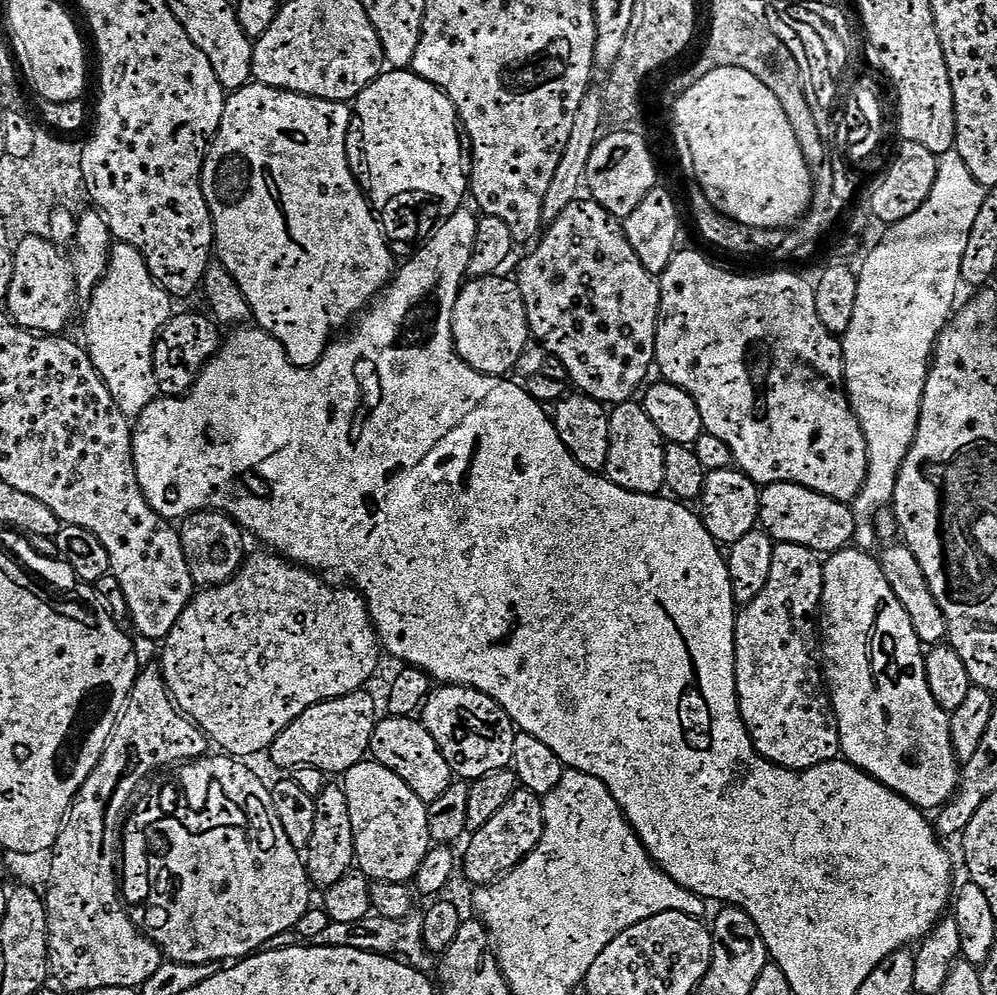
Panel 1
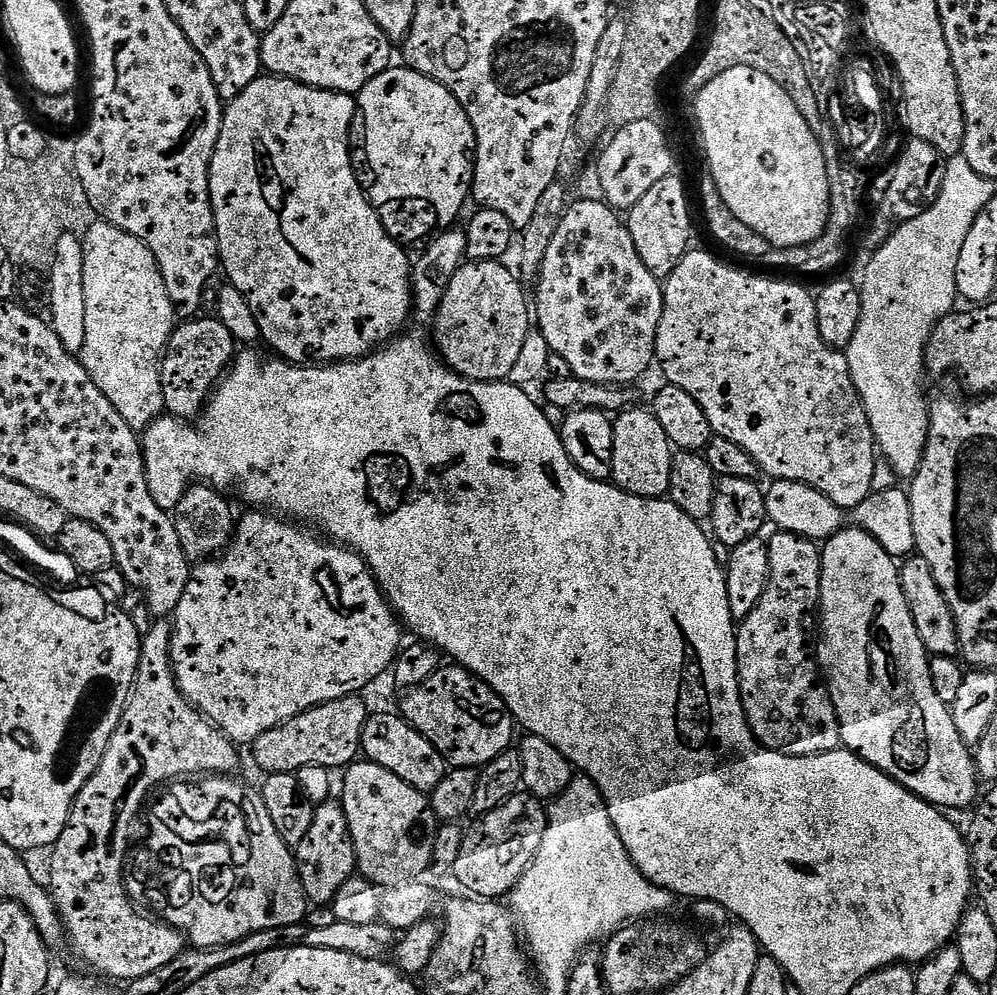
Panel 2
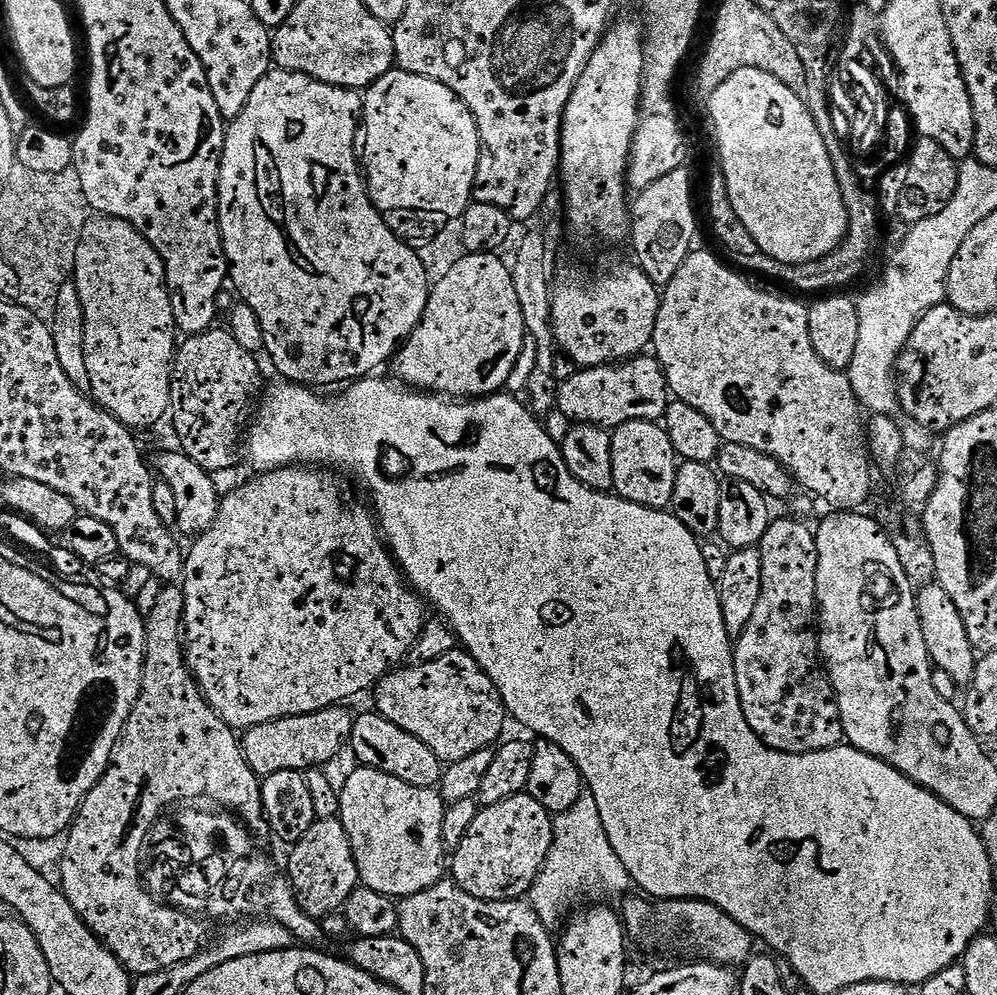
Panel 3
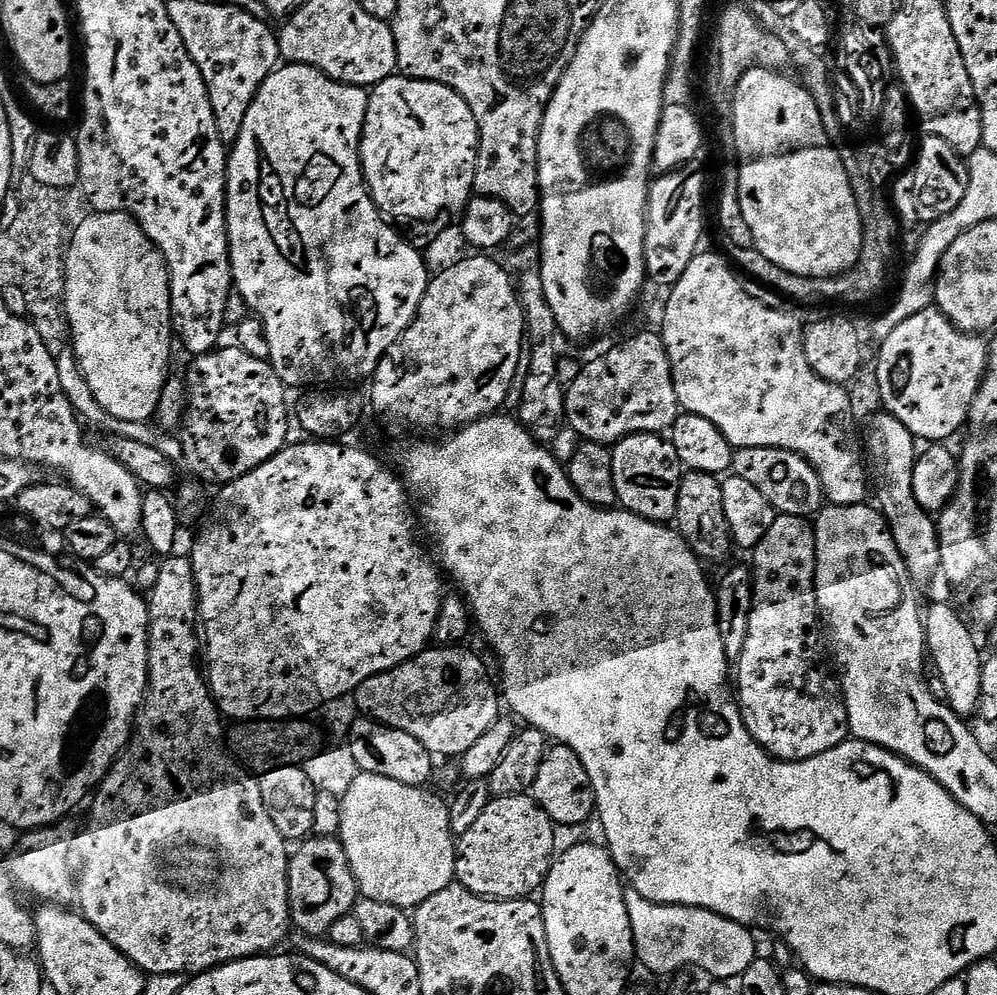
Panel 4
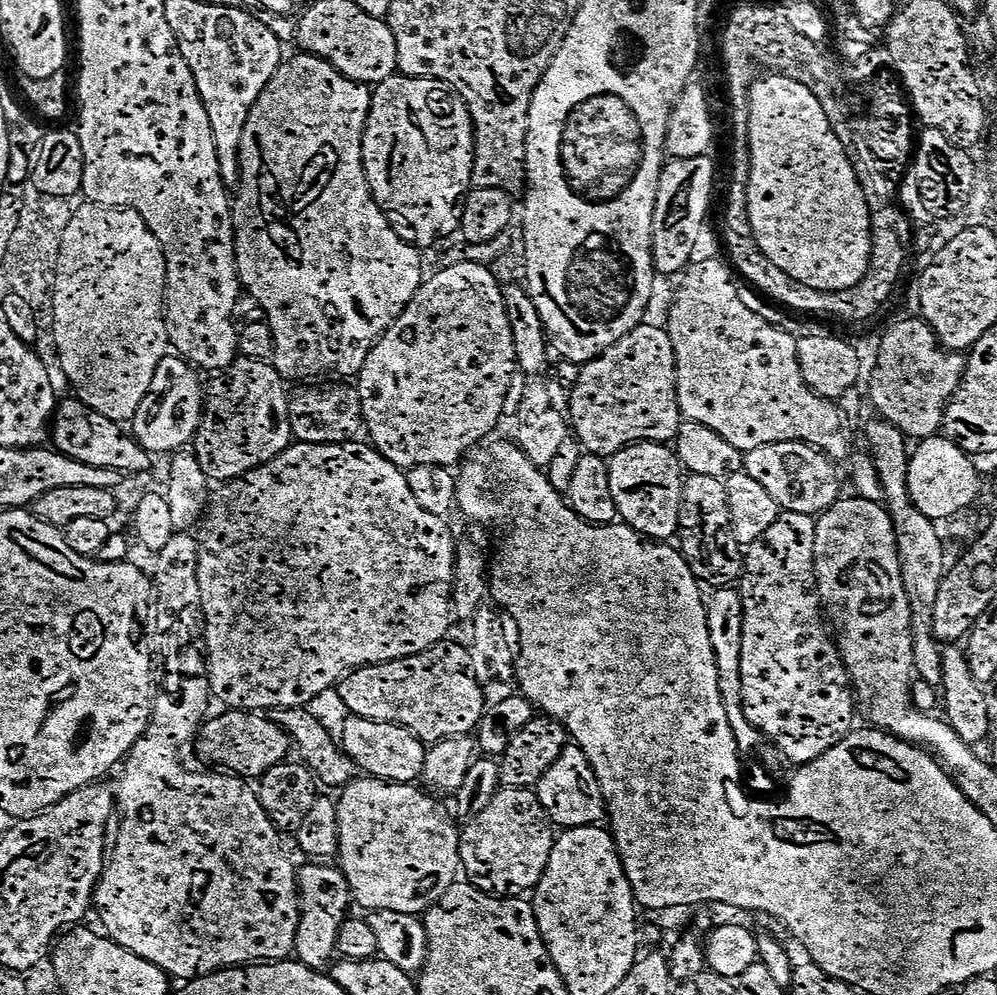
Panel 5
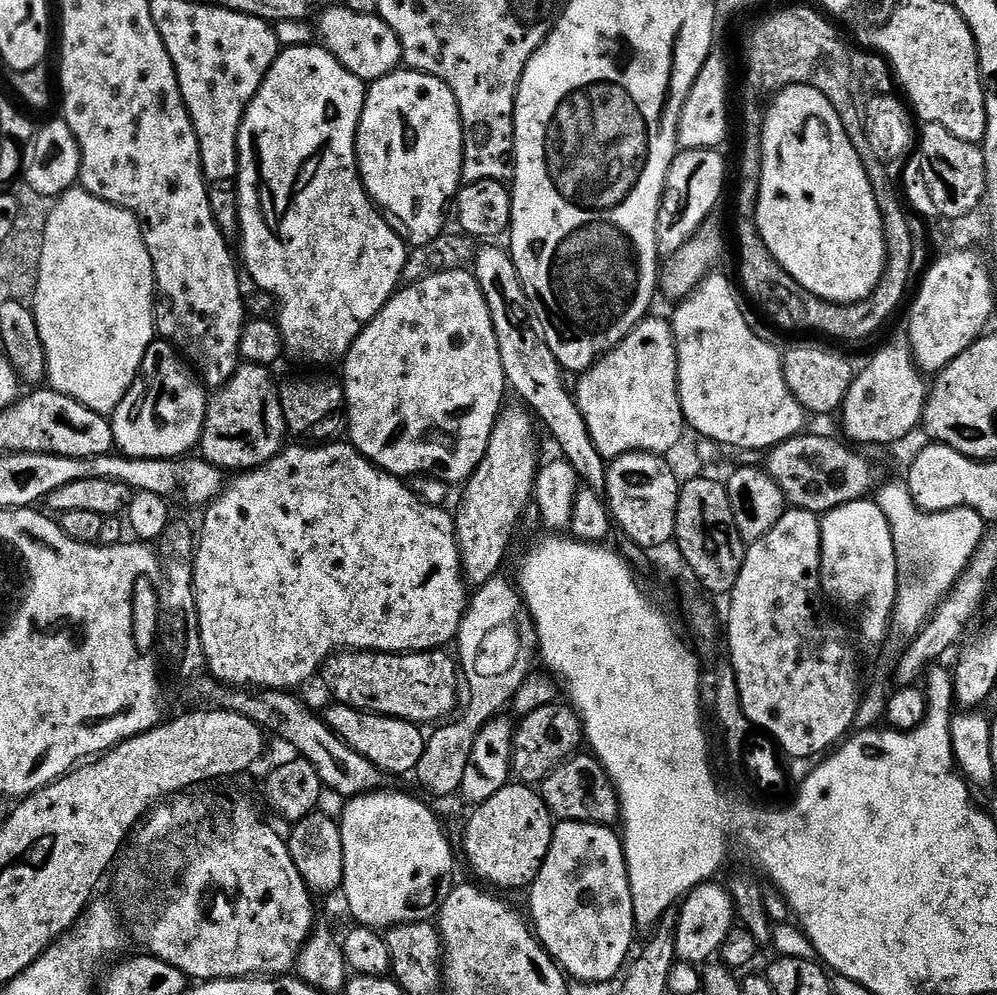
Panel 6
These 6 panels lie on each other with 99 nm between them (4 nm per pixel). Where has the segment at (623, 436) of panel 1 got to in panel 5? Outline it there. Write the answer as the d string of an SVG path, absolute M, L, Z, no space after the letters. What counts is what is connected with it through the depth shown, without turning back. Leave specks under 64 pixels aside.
M645 442L623 448L621 452L614 453L608 460L608 473L610 474L610 494L614 494L614 506L618 506L618 514L623 523L628 524L635 532L652 542L668 542L679 533L680 503L686 472L675 451L668 444Z

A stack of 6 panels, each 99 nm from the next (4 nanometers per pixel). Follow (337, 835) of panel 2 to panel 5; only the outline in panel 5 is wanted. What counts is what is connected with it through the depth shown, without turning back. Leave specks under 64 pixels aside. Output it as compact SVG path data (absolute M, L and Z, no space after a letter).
M308 862L305 868L301 867L298 872L298 887L300 890L300 921L298 922L294 956L308 968L324 970L337 959L339 930L350 916L348 904L353 903L352 891L348 889L346 878L339 867L328 862Z

